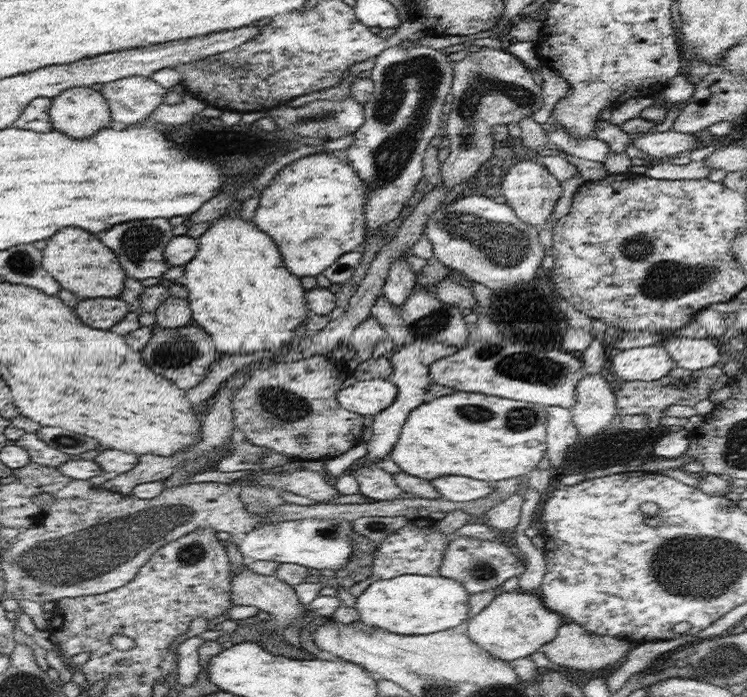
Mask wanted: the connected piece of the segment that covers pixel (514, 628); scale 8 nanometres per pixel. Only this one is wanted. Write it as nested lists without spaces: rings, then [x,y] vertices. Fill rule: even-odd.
[[[518,589],[506,593],[500,591],[488,607],[466,621],[465,628],[467,635],[480,648],[497,658],[511,661],[539,651],[558,634],[560,624],[562,616],[545,606],[538,591],[532,593]]]

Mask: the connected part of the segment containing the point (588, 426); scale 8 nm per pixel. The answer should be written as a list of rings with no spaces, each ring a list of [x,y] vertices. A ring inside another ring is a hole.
[[[586,375],[576,386],[573,421],[579,436],[588,438],[610,426],[617,415],[616,394],[605,375]]]

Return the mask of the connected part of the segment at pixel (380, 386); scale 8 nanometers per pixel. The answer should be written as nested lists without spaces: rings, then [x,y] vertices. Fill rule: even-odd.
[[[388,378],[350,381],[338,393],[337,400],[344,409],[361,415],[378,414],[395,401],[398,390]]]

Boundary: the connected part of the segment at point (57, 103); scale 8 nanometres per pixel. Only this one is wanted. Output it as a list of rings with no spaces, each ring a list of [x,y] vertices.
[[[73,86],[51,99],[50,123],[76,140],[86,140],[102,128],[110,127],[111,110],[101,91]]]

